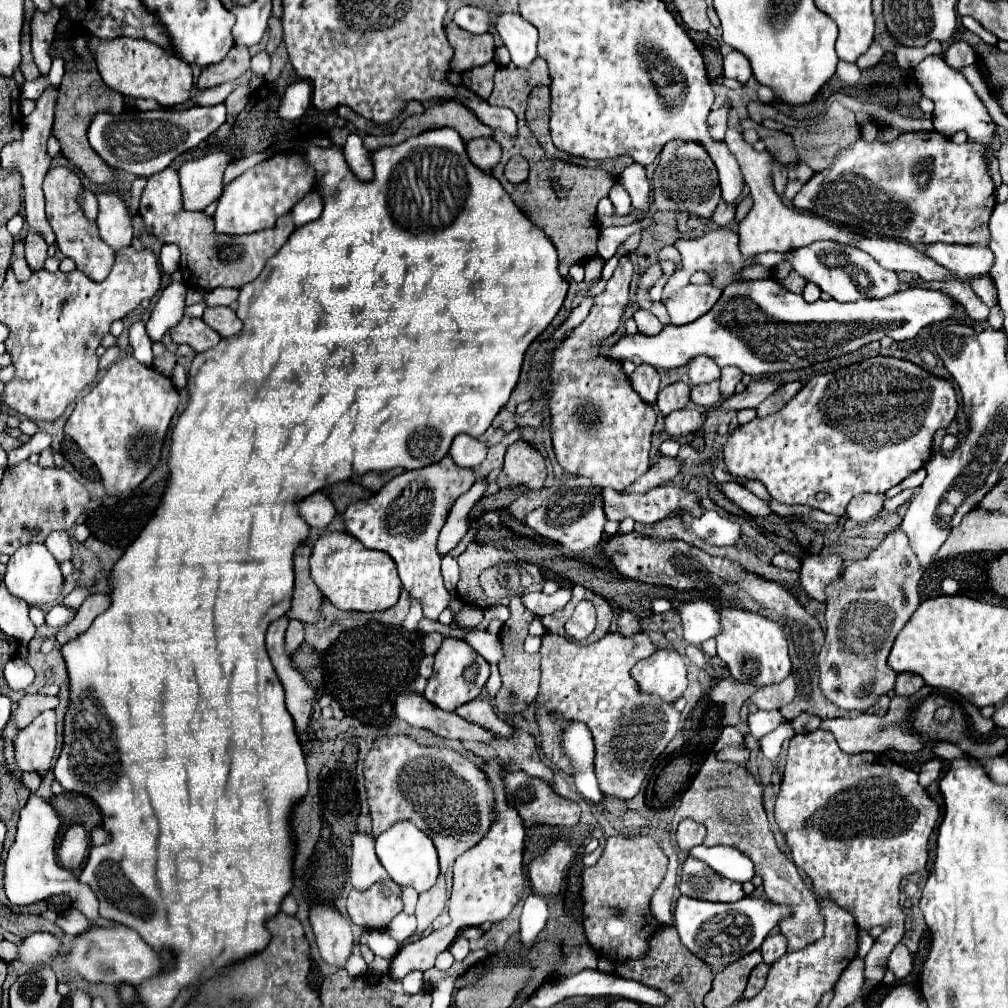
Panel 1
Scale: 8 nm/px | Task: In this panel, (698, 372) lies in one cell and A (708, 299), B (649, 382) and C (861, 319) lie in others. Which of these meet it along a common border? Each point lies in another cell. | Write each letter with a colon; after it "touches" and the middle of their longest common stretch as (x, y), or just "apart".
A: apart
B: apart
C: touches (709, 357)

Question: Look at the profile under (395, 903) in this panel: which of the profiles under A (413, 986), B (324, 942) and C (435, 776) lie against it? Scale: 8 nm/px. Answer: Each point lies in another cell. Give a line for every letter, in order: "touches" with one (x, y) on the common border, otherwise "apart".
A: apart
B: touches (348, 917)
C: apart

